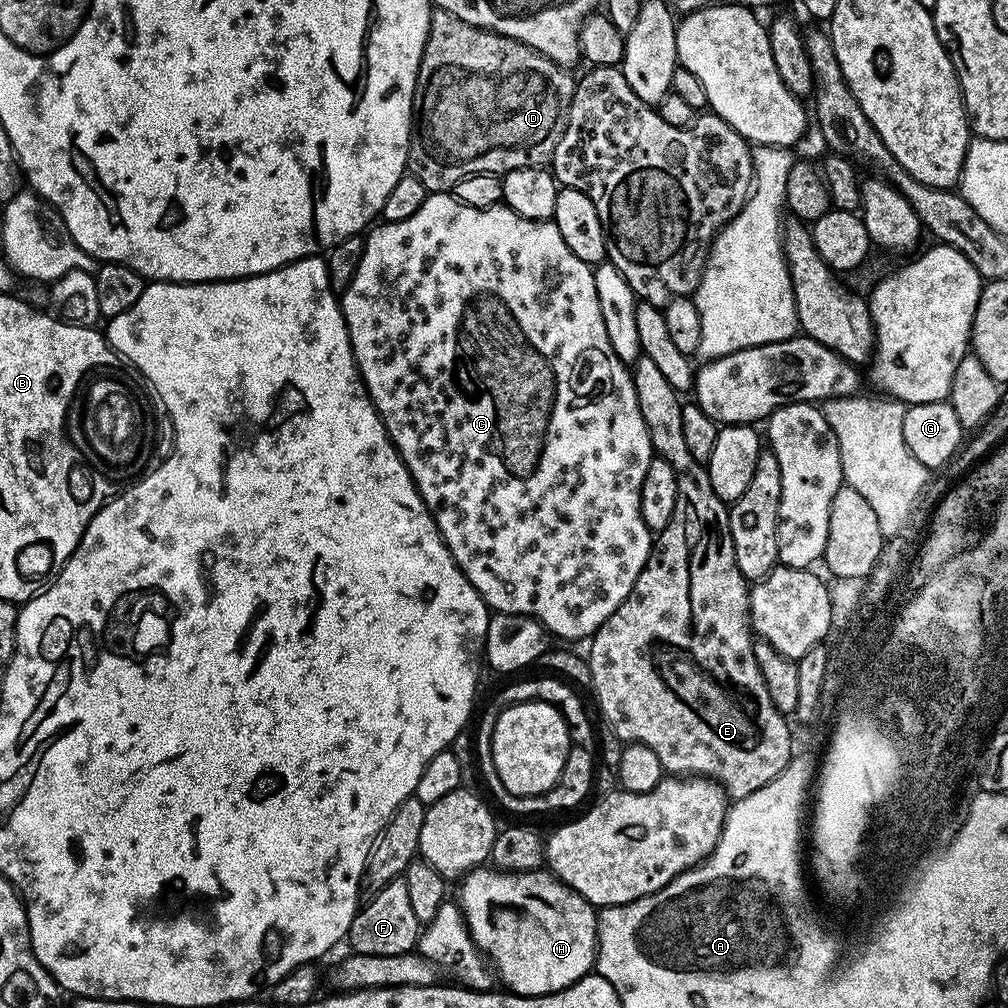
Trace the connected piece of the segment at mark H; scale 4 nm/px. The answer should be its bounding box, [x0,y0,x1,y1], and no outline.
[458,866,597,996]

